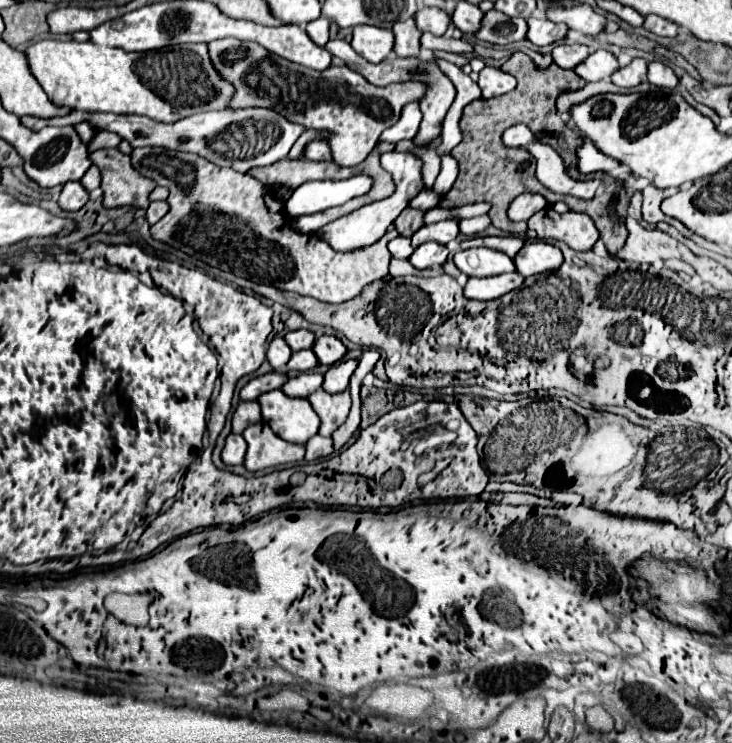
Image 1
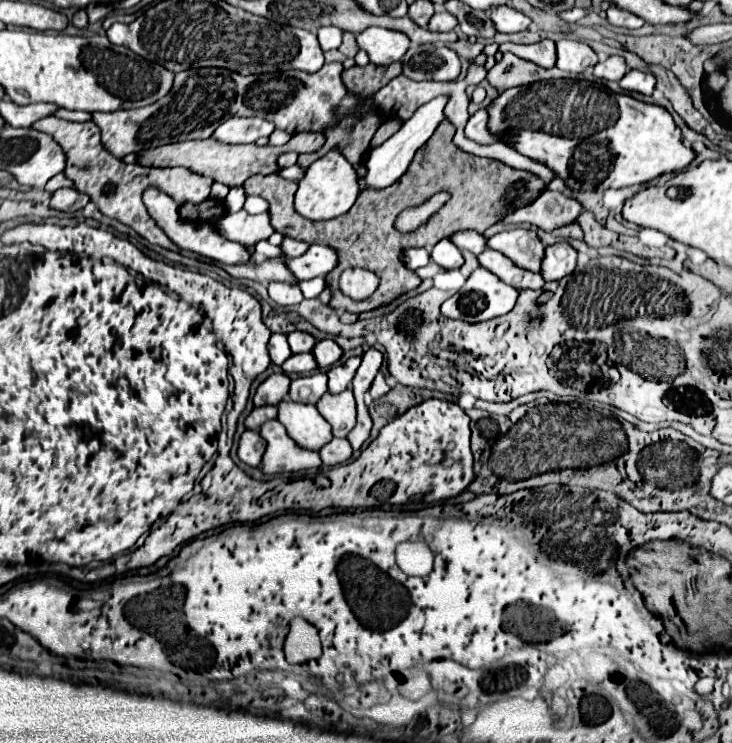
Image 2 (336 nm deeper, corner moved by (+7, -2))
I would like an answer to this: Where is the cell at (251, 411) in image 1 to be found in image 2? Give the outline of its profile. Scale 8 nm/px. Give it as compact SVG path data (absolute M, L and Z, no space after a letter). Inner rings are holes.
M256 407L252 409L252 413L246 417L244 425L246 429L252 429L252 431L258 431L262 423L270 421L270 419L276 419L276 407Z

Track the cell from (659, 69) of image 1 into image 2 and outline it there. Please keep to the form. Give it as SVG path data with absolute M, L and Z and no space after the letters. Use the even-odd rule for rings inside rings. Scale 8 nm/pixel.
M632 69L632 71L628 71L620 79L620 87L622 89L626 89L626 91L638 91L638 93L644 93L644 95L652 95L654 85L656 85L656 79L648 71L636 71L636 69Z

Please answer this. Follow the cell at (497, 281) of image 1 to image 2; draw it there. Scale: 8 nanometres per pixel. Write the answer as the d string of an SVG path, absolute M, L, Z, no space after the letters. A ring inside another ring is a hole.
M478 267L466 279L462 289L442 305L442 313L450 319L478 323L508 313L516 297L518 291L514 287L500 283L496 275Z

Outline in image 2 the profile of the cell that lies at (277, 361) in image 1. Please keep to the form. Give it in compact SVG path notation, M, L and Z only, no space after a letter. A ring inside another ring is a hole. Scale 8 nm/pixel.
M272 335L270 341L268 341L268 353L270 353L270 359L274 365L282 365L290 355L290 347L288 347L288 341L286 341L286 335Z

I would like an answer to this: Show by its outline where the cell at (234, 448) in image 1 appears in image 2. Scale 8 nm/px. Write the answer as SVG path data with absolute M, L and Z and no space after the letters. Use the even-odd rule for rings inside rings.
M244 431L238 441L238 457L250 467L258 467L262 453L266 449L264 439L258 435L258 431Z

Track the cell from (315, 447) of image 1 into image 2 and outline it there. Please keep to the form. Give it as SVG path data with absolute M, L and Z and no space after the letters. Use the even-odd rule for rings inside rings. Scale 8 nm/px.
M332 439L330 443L326 443L318 451L318 455L322 459L322 465L332 467L332 465L338 465L338 463L348 461L348 457L352 455L352 447L350 447L348 439Z

